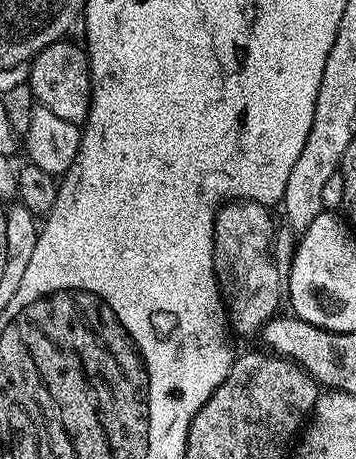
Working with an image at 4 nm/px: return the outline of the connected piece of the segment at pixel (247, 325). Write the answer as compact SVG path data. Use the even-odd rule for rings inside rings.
M228 202L221 206L218 215L214 221L214 271L218 277L218 290L222 294L222 303L226 306L226 321L229 322L231 331L235 335L243 334L244 337L250 338L257 335L271 318L279 313L278 305L284 302L284 278L278 275L278 266L274 263L274 258L270 255L270 245L274 242L274 222L270 219L271 211L265 206L261 206L259 202Z

